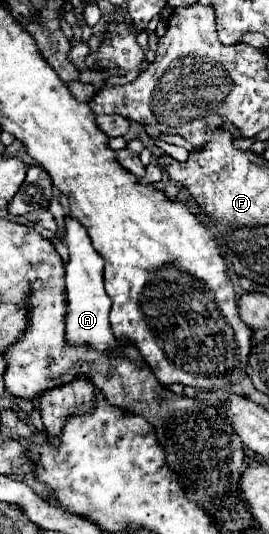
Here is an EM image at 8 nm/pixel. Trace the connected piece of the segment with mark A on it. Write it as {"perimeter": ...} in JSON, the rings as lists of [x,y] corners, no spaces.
{"perimeter":[[[65,216],[65,236],[63,236],[67,248],[69,248],[69,262],[65,264],[67,274],[67,340],[71,344],[89,344],[91,348],[103,352],[107,348],[115,348],[117,340],[111,332],[109,324],[109,310],[111,310],[111,300],[105,294],[103,288],[103,266],[105,260],[103,256],[93,248],[87,230],[71,216]]]}

